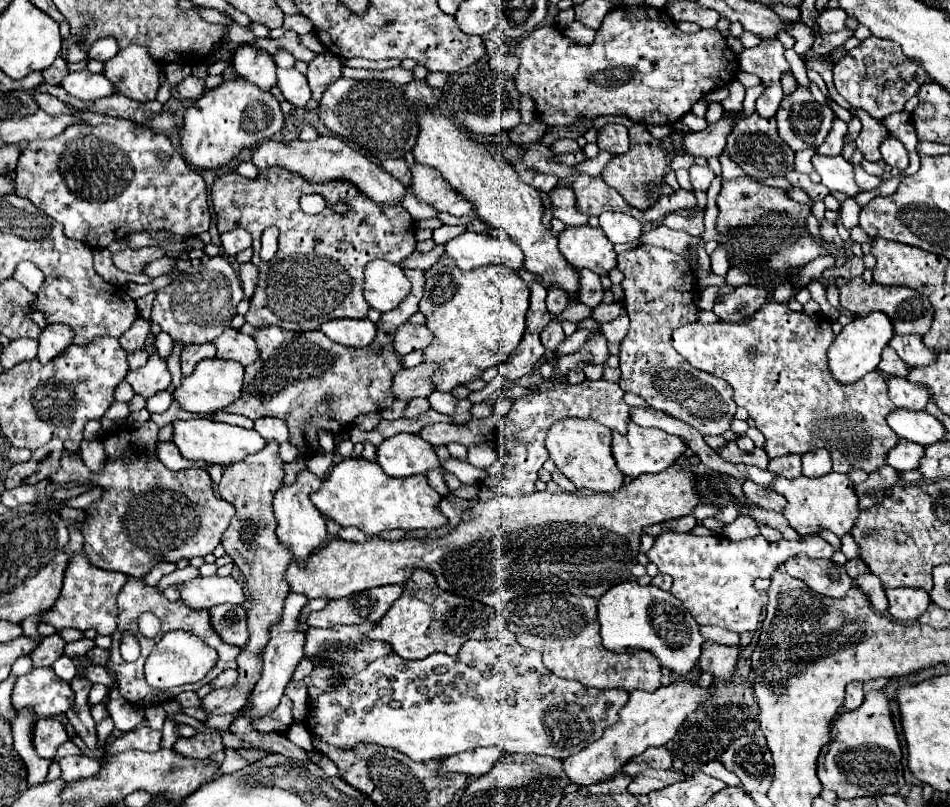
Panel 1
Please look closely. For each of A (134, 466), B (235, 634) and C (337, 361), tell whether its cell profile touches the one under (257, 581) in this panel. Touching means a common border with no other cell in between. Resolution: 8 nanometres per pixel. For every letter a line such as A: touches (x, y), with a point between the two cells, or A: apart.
A: touches (231, 519)
B: touches (247, 627)
C: touches (283, 473)

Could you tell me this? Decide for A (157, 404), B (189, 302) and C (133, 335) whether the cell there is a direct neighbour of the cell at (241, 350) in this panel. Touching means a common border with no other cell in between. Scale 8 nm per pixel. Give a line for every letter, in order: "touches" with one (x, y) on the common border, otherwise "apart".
A: apart
B: touches (220, 334)
C: apart

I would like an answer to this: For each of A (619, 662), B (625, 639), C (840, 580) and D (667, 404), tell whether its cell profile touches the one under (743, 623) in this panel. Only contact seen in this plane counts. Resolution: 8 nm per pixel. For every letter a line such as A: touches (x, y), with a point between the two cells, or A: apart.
A: apart
B: touches (684, 607)
C: touches (806, 554)
D: apart

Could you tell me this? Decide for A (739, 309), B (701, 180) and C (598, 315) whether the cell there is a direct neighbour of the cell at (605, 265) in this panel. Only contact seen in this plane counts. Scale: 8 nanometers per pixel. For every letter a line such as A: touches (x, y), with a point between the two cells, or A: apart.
A: apart
B: apart
C: apart

